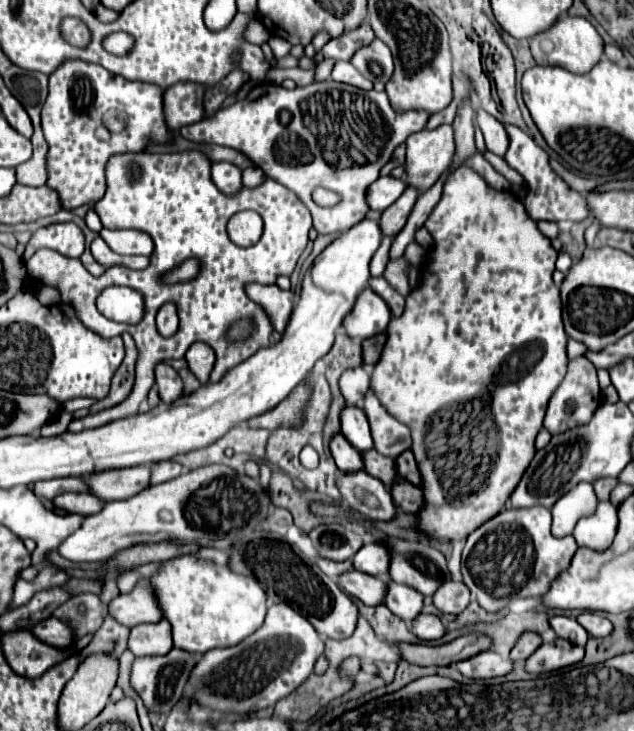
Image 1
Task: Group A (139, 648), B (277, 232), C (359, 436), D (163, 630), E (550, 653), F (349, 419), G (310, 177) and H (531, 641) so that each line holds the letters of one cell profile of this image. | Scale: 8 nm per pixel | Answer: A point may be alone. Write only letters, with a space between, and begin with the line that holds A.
A D
B
C F
E
G
H

